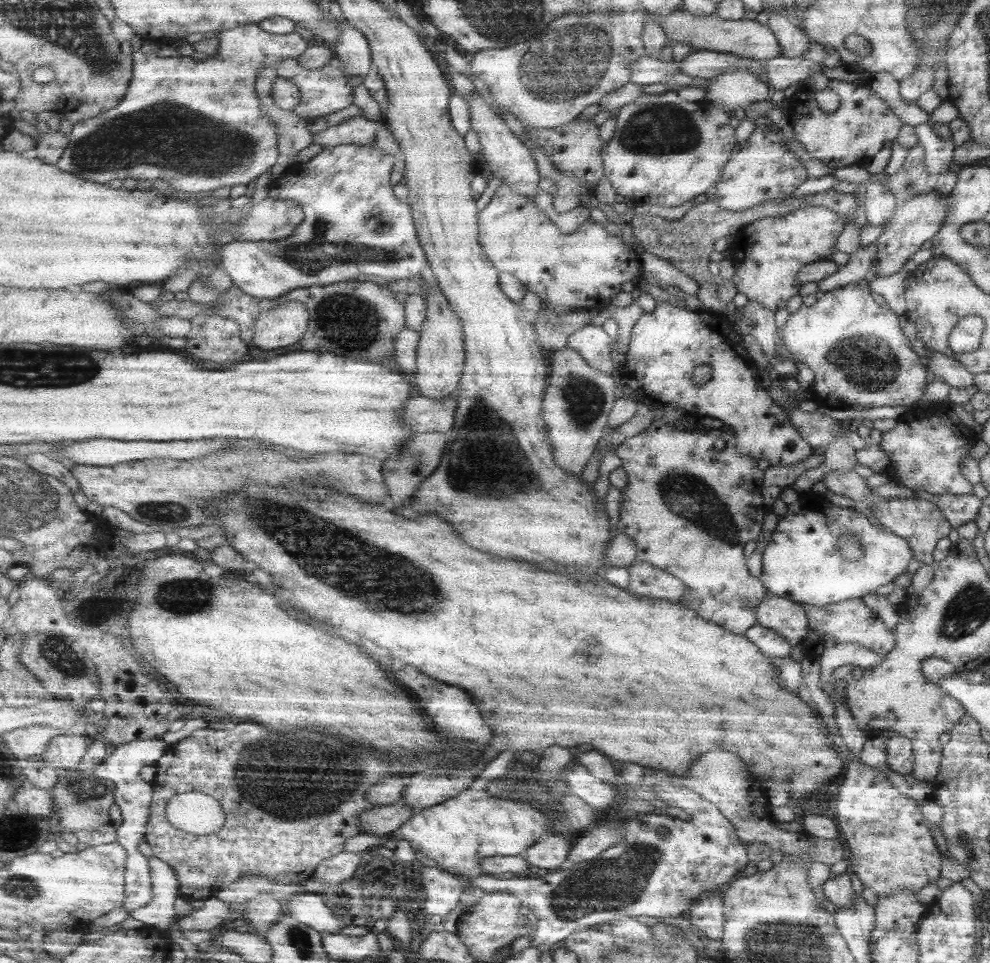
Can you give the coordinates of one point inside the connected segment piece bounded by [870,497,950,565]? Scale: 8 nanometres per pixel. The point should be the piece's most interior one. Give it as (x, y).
(918, 522)

